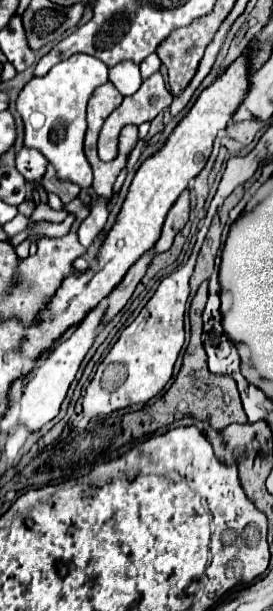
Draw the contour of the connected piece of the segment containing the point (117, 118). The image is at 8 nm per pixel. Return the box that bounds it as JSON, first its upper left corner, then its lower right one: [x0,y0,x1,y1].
[98,72,172,161]

